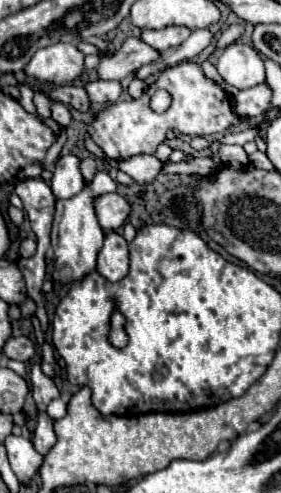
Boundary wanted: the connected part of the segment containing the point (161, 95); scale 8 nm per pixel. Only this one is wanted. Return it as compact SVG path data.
M165 89L155 91L155 95L151 97L151 109L155 113L165 113L169 109L169 105L171 105L171 95Z

